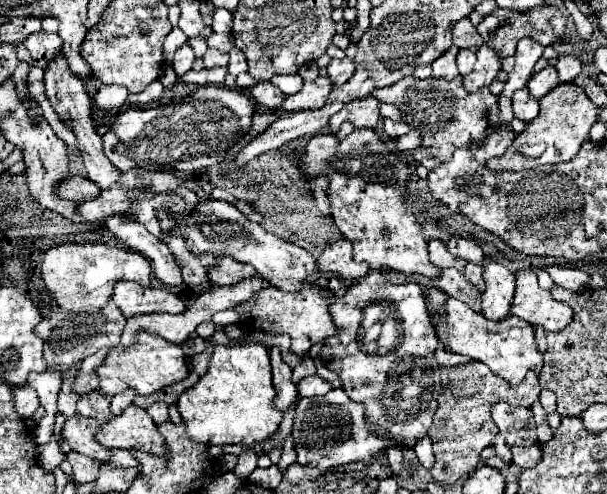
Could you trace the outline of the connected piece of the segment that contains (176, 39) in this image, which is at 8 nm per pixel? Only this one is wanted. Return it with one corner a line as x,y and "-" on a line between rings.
174,28
174,30
166,36
166,42
164,42
164,58
166,58
166,62
172,62
174,52
176,52
186,40
188,40
188,38
186,38
178,28

